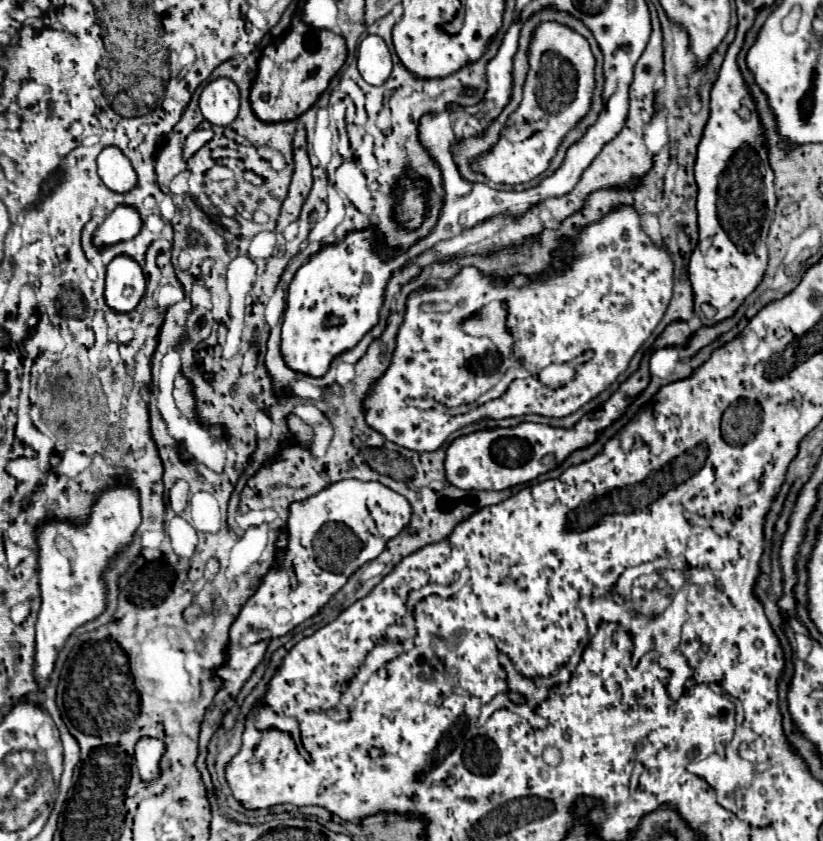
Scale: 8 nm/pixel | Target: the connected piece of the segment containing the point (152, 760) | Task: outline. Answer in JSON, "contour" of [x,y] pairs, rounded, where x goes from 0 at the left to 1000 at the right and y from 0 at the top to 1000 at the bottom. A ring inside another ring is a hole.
{"contour":[[[170,879],[170,883],[163,891],[163,898],[173,929],[192,924],[192,905],[197,895],[199,895],[199,883],[194,879]]]}

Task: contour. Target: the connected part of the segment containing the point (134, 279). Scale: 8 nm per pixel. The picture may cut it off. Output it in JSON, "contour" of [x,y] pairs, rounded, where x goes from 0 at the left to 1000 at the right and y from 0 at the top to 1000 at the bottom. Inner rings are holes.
{"contour":[[[143,303],[141,308],[134,310],[129,322],[126,356],[139,372],[163,370],[170,356],[175,353],[175,346],[177,329],[163,308]]]}

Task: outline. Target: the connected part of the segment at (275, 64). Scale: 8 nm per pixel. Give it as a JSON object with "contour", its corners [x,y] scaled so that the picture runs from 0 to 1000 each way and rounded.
{"contour":[[[365,32],[365,34],[372,37],[365,37],[357,44],[367,46],[367,54],[372,54],[365,56],[367,63],[362,61],[362,56],[348,58],[348,49],[345,51],[340,49],[338,54],[323,56],[313,73],[313,92],[311,99],[306,101],[304,120],[311,139],[323,146],[355,144],[369,132],[374,132],[396,108],[401,94],[413,84],[413,80],[420,73],[420,49],[416,42],[406,42],[403,37],[391,37],[391,34],[374,37],[377,32]]]}

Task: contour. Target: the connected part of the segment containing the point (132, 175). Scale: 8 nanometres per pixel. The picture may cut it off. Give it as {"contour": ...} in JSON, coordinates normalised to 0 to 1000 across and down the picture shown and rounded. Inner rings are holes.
{"contour":[[[129,175],[122,182],[119,208],[139,229],[156,229],[165,222],[165,203],[143,175]]]}

